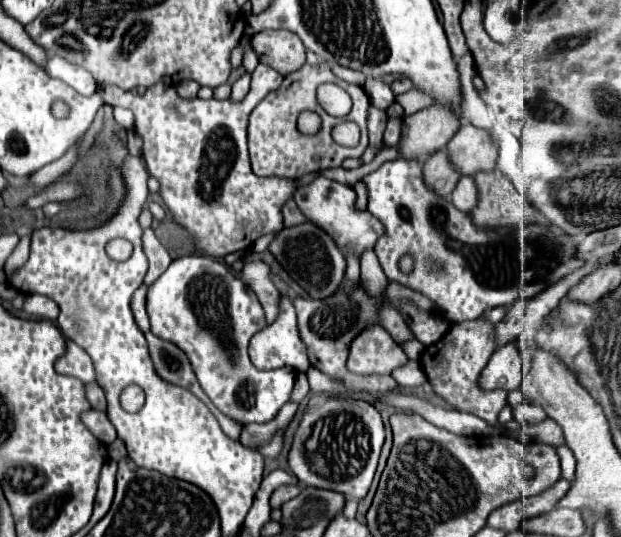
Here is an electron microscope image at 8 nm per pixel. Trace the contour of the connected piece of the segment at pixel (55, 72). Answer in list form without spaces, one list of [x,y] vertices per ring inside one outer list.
[[[57,55],[49,57],[49,63],[47,63],[47,69],[45,71],[51,77],[57,77],[57,79],[65,81],[67,85],[71,85],[81,95],[93,95],[95,89],[97,89],[97,83],[93,87],[93,77],[83,67],[77,67],[73,63],[67,63],[61,57],[57,57]]]

